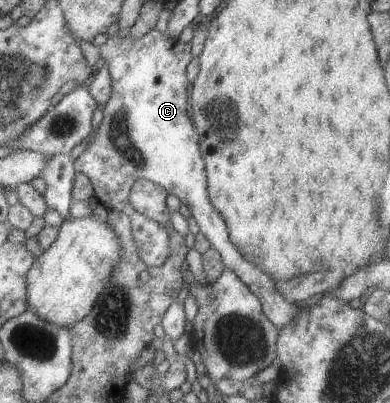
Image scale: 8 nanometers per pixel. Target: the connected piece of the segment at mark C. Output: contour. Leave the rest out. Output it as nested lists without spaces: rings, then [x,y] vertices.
[[[152,28],[138,39],[131,39],[128,36],[125,36],[121,39],[117,35],[109,36],[108,38],[106,38],[105,43],[98,46],[98,51],[99,57],[104,59],[107,68],[109,69],[109,76],[111,79],[111,94],[109,100],[106,101],[106,103],[100,108],[102,115],[104,115],[104,119],[101,120],[101,123],[98,126],[98,131],[96,132],[94,138],[92,139],[92,142],[86,147],[86,149],[84,149],[82,153],[80,153],[80,155],[75,158],[75,160],[73,160],[73,168],[76,172],[86,174],[86,177],[88,177],[90,185],[92,186],[94,197],[100,204],[102,204],[106,209],[116,209],[116,211],[122,211],[122,213],[129,219],[130,234],[132,235],[132,240],[135,241],[139,258],[148,267],[161,266],[164,263],[164,260],[166,259],[166,256],[169,252],[169,247],[167,245],[167,242],[169,242],[169,237],[164,227],[160,227],[158,223],[156,223],[156,221],[152,221],[152,219],[144,217],[144,215],[138,213],[138,211],[135,211],[135,209],[129,204],[129,201],[127,199],[129,196],[130,188],[133,186],[133,183],[137,179],[142,178],[160,185],[160,187],[163,187],[168,194],[175,195],[179,199],[179,201],[186,205],[186,207],[189,209],[191,216],[195,219],[195,222],[199,227],[200,233],[202,233],[202,235],[207,238],[207,240],[209,241],[209,245],[218,252],[218,255],[221,257],[223,267],[229,269],[232,273],[234,273],[236,277],[238,277],[240,281],[242,281],[244,285],[247,285],[247,288],[260,300],[263,315],[267,317],[267,320],[270,321],[271,324],[274,324],[274,327],[276,329],[281,330],[283,326],[287,324],[287,322],[291,322],[299,314],[299,311],[301,309],[298,308],[298,305],[295,305],[294,302],[288,302],[280,295],[278,283],[273,282],[270,279],[269,275],[262,273],[249,261],[243,259],[241,253],[238,253],[238,250],[230,243],[227,227],[224,223],[224,220],[222,219],[222,216],[214,209],[214,207],[212,207],[212,204],[210,203],[210,200],[207,196],[207,177],[205,174],[204,160],[202,159],[199,150],[198,134],[196,133],[196,128],[191,122],[190,113],[188,110],[188,91],[190,88],[190,84],[188,83],[188,79],[186,78],[185,69],[186,65],[190,63],[190,60],[193,57],[193,55],[190,54],[190,42],[185,42],[182,44],[178,42],[177,38],[173,38],[172,36],[168,35],[168,33],[163,34],[158,32],[158,30],[156,30],[155,28]]]

